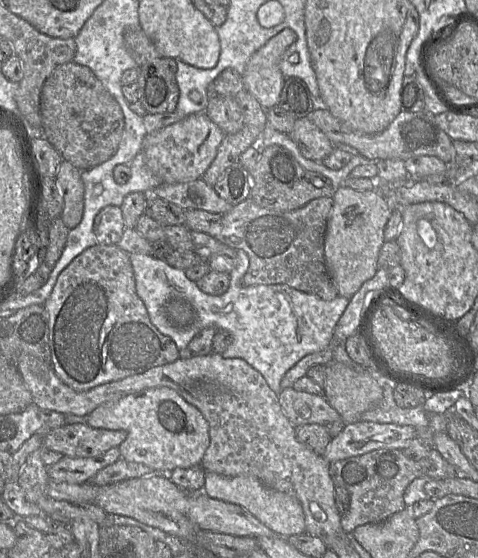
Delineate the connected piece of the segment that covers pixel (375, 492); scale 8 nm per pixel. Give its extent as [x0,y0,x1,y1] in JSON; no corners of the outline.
[330,449,422,533]

